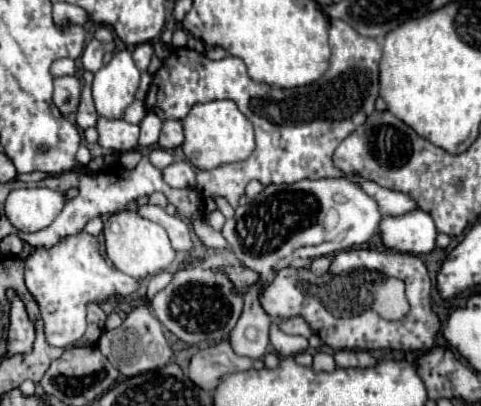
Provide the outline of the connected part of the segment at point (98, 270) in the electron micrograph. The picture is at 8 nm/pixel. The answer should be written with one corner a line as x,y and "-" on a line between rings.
87,232
61,238
53,248
37,248
25,260
25,284
35,296
45,322
45,336
51,346
71,346
85,334
89,304
103,304
109,298
125,298
139,288
139,280
119,272
99,252
99,242

